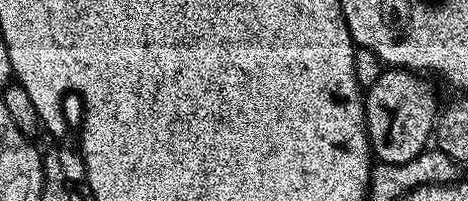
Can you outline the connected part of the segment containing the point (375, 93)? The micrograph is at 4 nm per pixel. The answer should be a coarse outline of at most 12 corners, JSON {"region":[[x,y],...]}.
{"region":[[385,68],[364,91],[377,162],[407,164],[439,117],[428,77]]}

